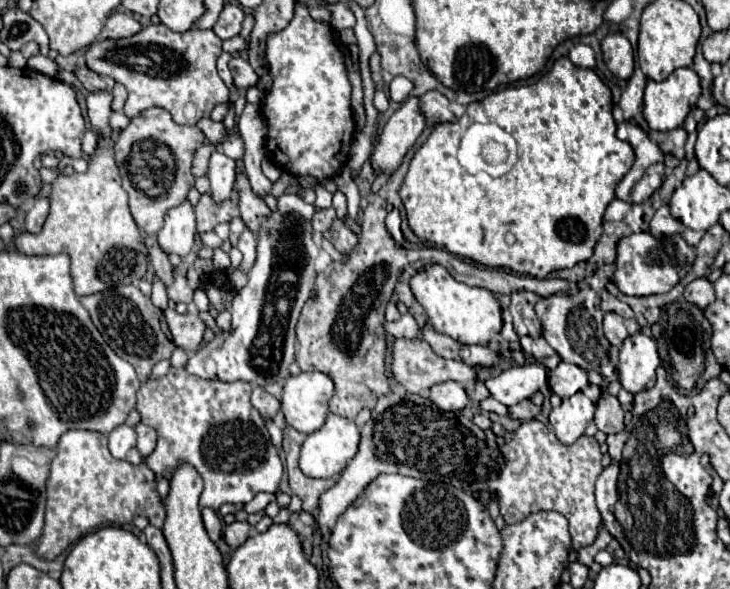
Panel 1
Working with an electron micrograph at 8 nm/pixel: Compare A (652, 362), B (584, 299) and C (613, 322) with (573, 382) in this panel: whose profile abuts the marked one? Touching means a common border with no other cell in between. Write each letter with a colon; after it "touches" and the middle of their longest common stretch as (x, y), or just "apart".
A: apart
B: touches (575, 364)
C: apart

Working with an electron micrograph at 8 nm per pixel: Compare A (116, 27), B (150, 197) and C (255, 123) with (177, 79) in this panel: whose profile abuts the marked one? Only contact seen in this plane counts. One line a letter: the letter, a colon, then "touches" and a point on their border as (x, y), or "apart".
A: touches (122, 37)
B: touches (168, 111)
C: apart

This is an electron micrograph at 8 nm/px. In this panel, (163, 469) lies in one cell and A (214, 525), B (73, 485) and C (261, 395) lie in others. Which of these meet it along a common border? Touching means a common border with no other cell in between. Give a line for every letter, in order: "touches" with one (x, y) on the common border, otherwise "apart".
A: touches (210, 507)
B: touches (150, 468)
C: touches (254, 405)

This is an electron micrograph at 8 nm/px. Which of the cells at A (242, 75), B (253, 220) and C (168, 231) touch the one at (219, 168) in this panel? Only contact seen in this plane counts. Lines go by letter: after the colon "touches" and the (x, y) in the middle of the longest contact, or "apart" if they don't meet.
A: apart
B: touches (234, 181)
C: apart

